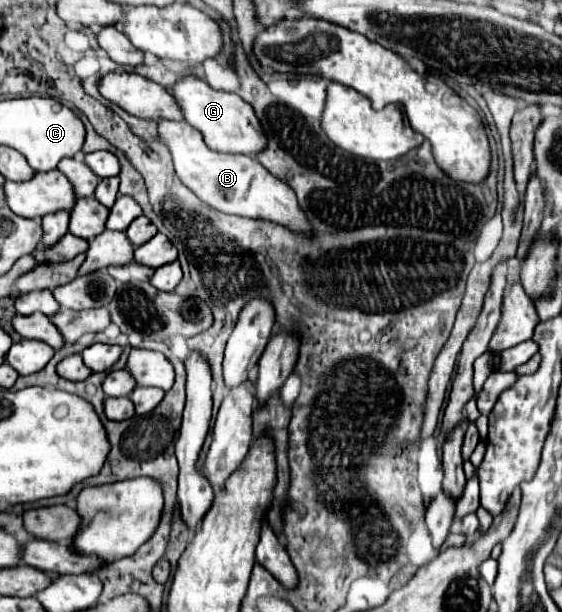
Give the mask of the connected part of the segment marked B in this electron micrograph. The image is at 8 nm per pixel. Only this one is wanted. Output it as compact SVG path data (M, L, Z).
M158 120L158 138L170 150L174 170L184 186L188 186L202 202L224 212L246 218L264 218L276 224L284 224L290 230L306 232L310 224L296 202L296 194L288 184L266 172L254 156L246 154L222 154L210 150L202 142L202 134L184 120Z

